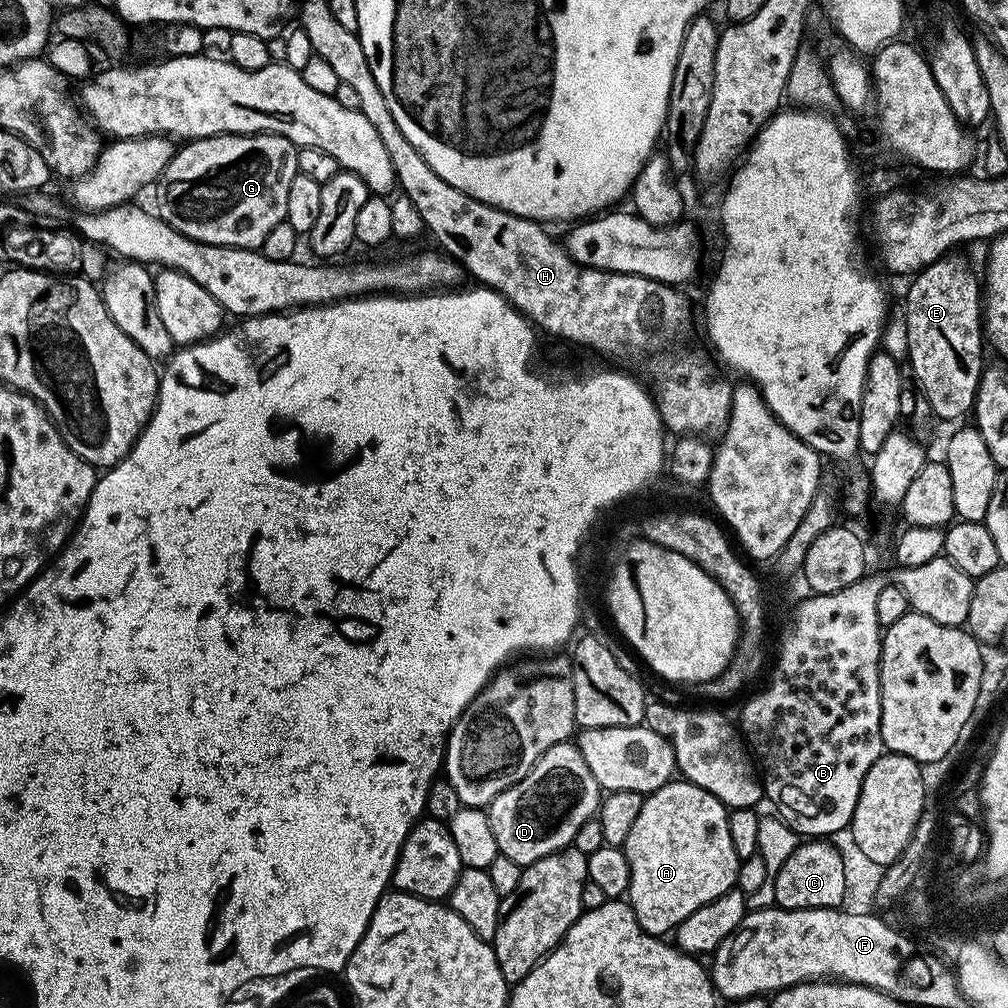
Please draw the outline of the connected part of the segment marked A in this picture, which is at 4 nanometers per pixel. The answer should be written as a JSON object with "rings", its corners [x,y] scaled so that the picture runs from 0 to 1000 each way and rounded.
{"rings":[[[680,772],[668,773],[640,789],[637,805],[629,819],[625,819],[625,827],[621,827],[618,839],[621,855],[625,855],[625,879],[621,892],[639,925],[658,930],[685,911],[688,903],[700,899],[700,895],[708,895],[708,891],[728,880],[735,854],[730,849],[728,835],[724,835],[722,808],[723,803],[708,788]]]}

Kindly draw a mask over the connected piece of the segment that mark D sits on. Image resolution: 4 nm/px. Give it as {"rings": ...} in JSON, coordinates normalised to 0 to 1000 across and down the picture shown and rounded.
{"rings":[[[561,736],[546,740],[546,744],[534,752],[526,768],[522,768],[518,776],[498,784],[482,805],[496,848],[523,859],[556,841],[564,840],[575,820],[592,809],[596,793],[595,777],[585,768],[581,752],[577,752],[570,737]]]}

